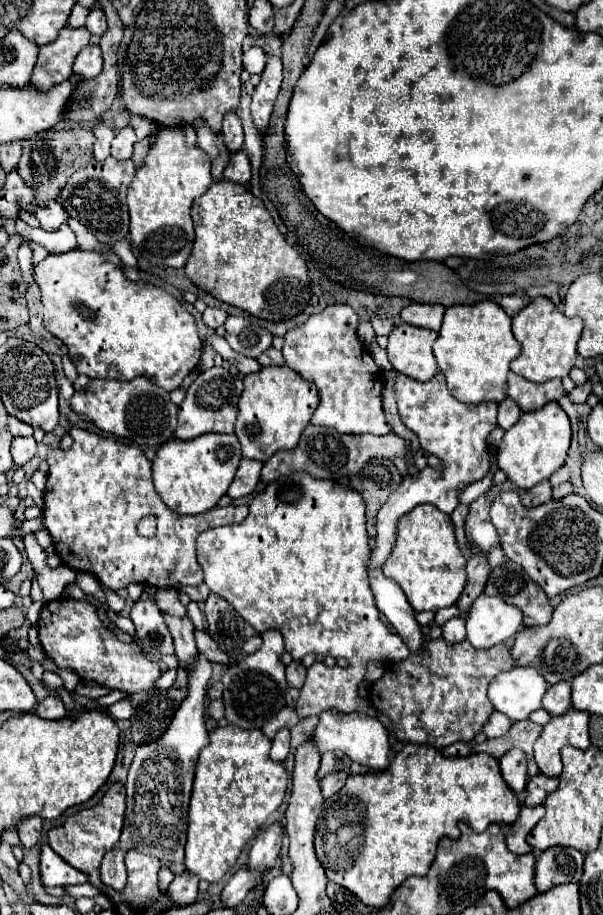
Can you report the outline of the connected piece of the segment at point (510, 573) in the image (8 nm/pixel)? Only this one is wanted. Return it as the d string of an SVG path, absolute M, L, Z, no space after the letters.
M506 562L502 568L494 568L486 584L484 594L500 596L504 602L518 606L524 612L524 626L548 624L552 618L552 606L540 586L522 576L520 566Z

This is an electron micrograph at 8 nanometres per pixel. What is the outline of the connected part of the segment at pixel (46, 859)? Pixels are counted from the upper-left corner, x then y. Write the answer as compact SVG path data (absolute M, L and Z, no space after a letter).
M42 846L40 872L42 872L44 886L72 886L72 884L88 882L86 874L74 870L68 862L58 858L58 854L50 846Z

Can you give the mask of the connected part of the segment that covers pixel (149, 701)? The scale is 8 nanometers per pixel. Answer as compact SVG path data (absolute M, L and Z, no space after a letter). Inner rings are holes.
M170 688L170 690L146 690L146 692L136 692L136 694L128 694L130 704L134 706L132 712L132 726L130 726L130 738L134 746L140 744L148 744L158 740L164 730L170 726L174 712L178 710L180 702L186 698L188 688Z

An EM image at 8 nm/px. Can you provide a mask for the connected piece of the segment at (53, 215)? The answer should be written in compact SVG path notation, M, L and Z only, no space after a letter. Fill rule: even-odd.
M52 200L50 204L38 208L36 212L36 220L40 222L40 228L54 232L58 230L62 224L68 224L68 214L64 210L64 206L58 200Z

